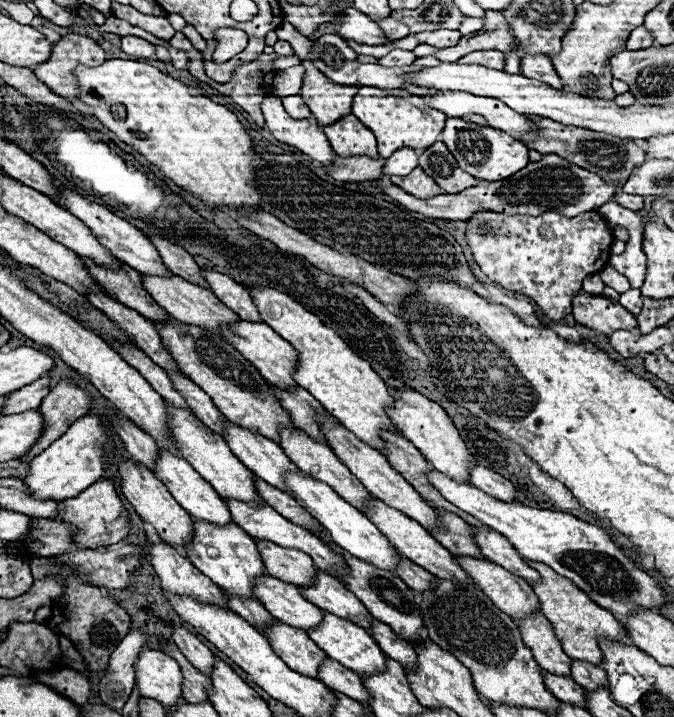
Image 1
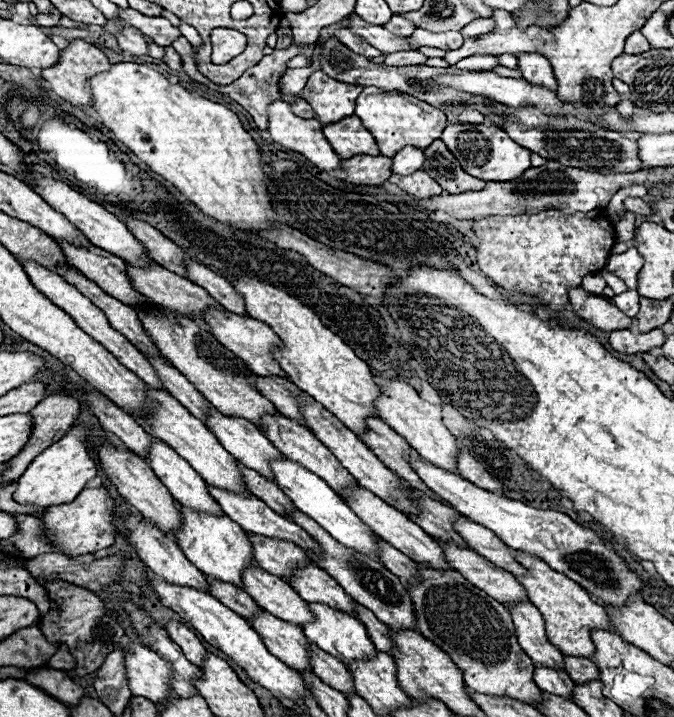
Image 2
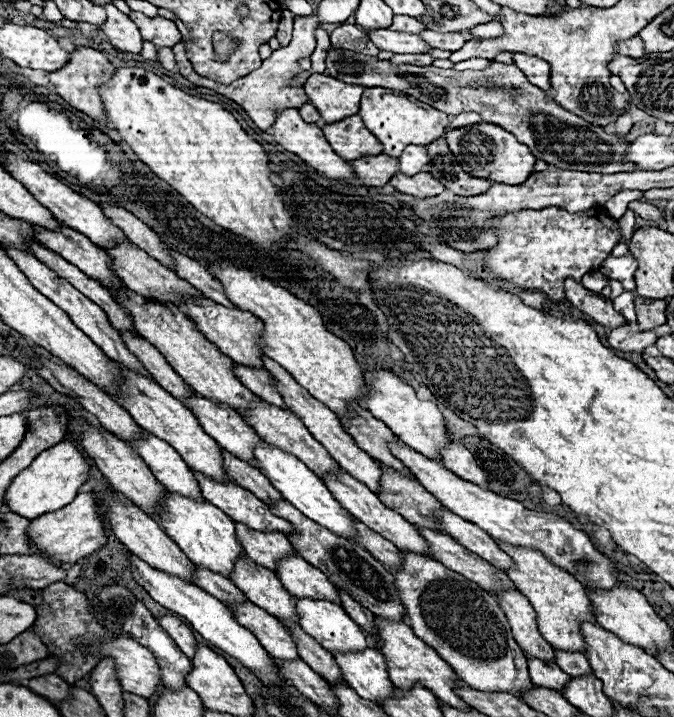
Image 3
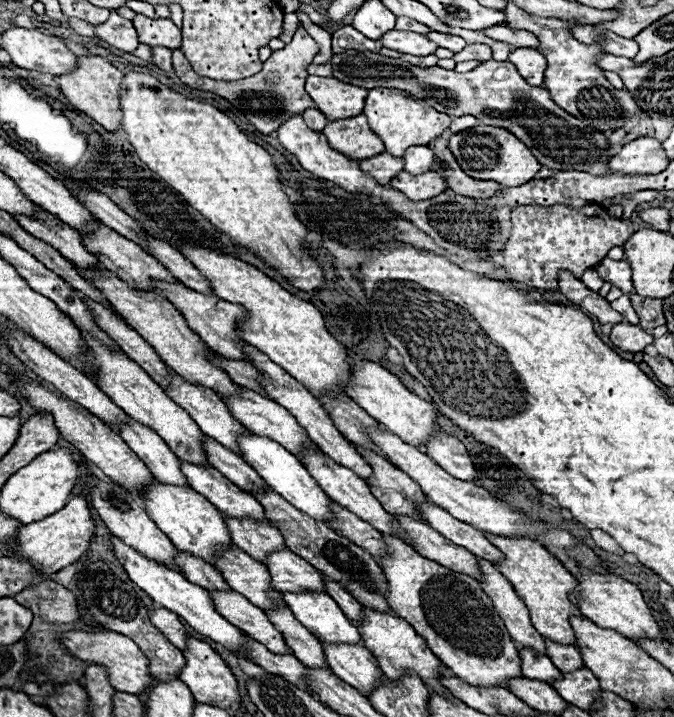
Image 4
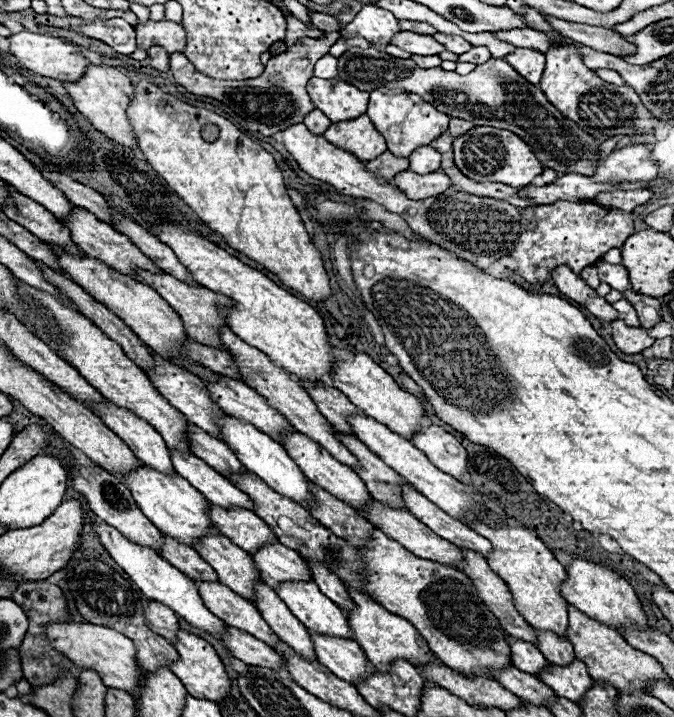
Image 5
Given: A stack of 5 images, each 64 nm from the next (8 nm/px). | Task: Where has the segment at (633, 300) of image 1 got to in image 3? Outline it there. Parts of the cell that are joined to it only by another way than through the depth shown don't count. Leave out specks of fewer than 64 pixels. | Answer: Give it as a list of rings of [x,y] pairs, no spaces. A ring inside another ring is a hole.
[[[622,292],[618,298],[614,298],[614,308],[626,316],[628,322],[636,322],[636,310],[634,310],[634,298],[636,292]]]

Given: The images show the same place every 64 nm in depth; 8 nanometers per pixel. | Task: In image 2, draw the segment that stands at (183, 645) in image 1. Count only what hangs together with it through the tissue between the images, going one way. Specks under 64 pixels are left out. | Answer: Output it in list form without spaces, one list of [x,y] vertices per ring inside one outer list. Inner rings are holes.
[[[168,622],[166,630],[168,630],[170,638],[182,648],[184,656],[186,656],[192,664],[196,664],[196,666],[202,666],[202,664],[204,664],[206,648],[202,646],[202,642],[198,640],[198,636],[196,636],[190,628],[186,628],[186,626],[180,624],[180,622]]]

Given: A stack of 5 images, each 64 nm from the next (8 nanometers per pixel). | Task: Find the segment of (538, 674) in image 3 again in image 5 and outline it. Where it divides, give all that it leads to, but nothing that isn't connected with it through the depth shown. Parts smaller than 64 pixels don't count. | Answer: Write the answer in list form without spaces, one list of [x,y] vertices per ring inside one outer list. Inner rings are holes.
[[[508,636],[508,644],[512,648],[512,662],[518,670],[528,672],[532,676],[538,676],[540,672],[550,668],[548,660],[542,656],[542,652],[534,644],[528,644],[528,642],[510,638],[510,636]]]

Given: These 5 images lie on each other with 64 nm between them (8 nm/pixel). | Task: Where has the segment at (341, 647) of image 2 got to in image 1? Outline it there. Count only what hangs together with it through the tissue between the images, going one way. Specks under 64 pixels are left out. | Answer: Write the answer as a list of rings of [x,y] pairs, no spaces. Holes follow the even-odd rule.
[[[324,612],[324,624],[320,628],[314,628],[308,632],[308,636],[336,662],[340,662],[344,668],[360,674],[360,676],[374,676],[380,672],[386,672],[386,656],[380,652],[380,646],[374,642],[374,638],[360,626],[352,624],[350,620],[338,618],[330,612]]]

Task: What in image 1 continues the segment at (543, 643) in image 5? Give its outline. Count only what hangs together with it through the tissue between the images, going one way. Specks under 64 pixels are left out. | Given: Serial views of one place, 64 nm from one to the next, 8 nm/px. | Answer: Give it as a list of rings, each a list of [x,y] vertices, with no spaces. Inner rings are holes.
[[[572,660],[572,678],[586,690],[598,690],[598,688],[606,688],[608,690],[608,674],[604,672],[604,668],[588,664],[588,662],[580,662],[580,660]]]

